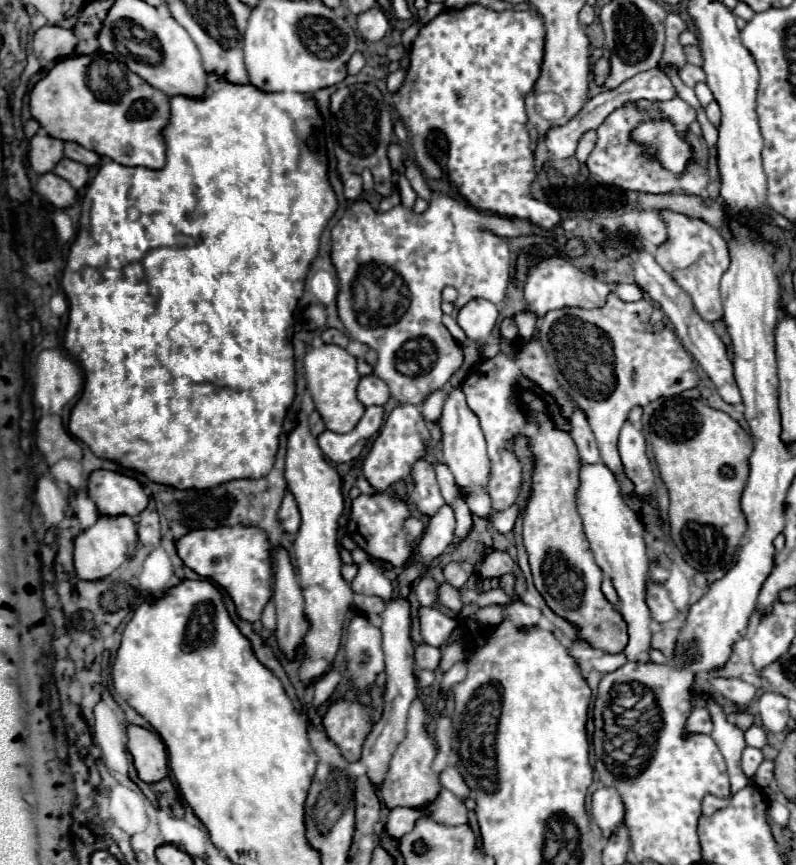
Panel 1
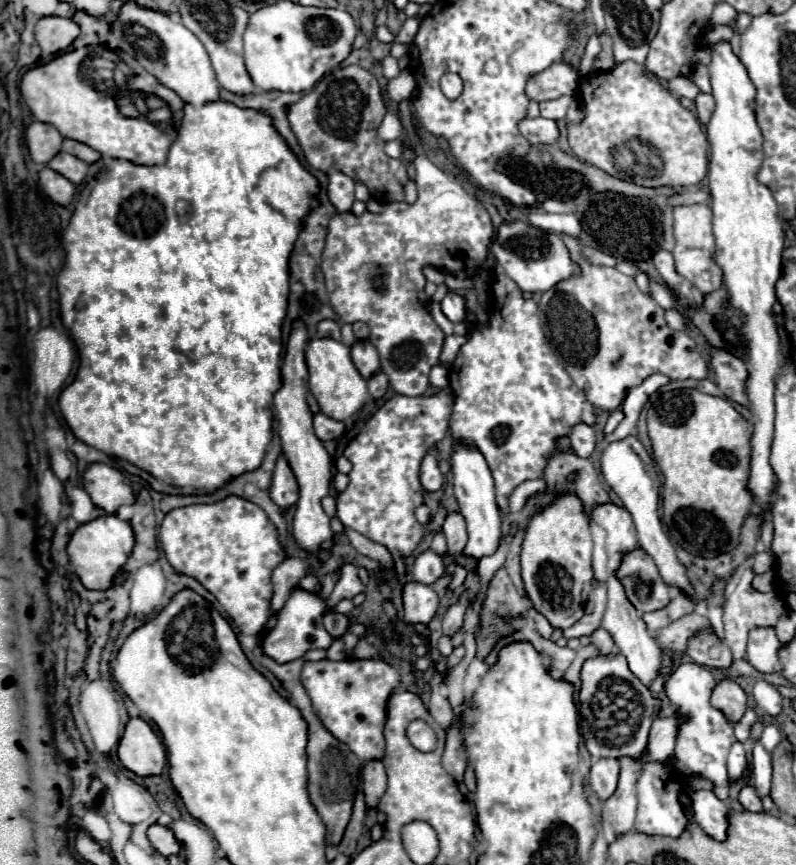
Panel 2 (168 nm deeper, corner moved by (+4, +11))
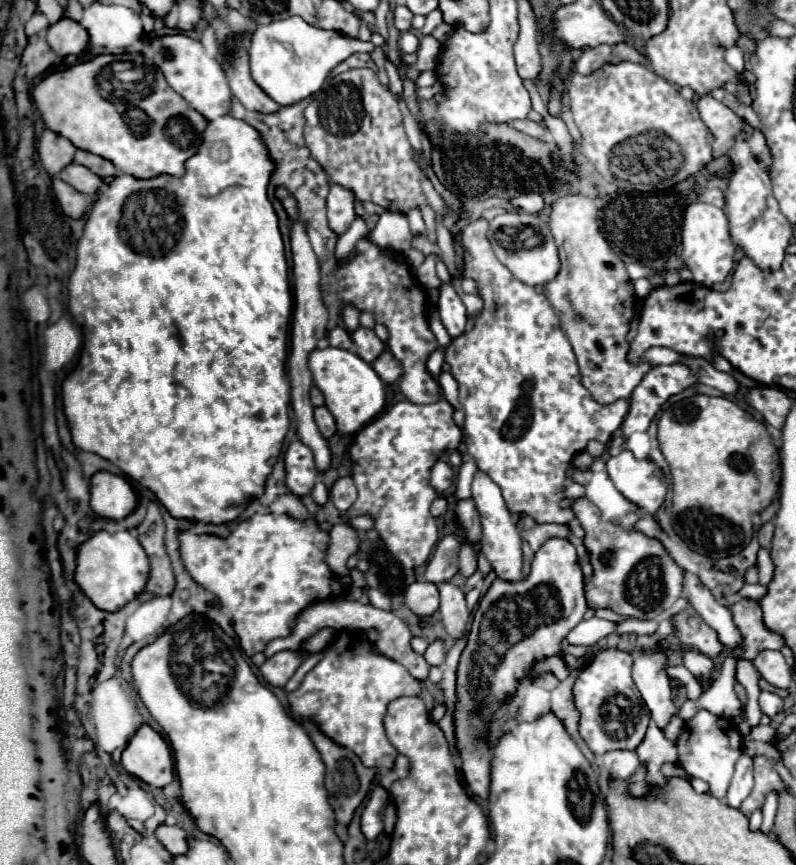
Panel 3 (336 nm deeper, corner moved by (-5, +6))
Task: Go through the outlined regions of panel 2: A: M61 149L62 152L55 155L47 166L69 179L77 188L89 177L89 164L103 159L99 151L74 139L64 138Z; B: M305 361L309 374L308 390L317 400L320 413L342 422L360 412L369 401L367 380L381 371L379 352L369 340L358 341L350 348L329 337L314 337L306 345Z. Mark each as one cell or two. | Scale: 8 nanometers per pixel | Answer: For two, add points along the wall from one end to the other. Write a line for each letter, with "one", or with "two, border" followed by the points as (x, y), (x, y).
A: two, border (62, 152), (66, 151), (74, 154), (88, 164)
B: two, border (351, 348), (350, 359), (356, 370), (366, 380)

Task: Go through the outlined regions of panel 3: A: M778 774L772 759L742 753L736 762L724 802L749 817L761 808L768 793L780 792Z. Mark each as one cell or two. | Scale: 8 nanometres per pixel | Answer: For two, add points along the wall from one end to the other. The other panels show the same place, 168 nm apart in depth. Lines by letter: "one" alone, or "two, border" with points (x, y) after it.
A: two, border (753, 757), (753, 785), (739, 808)

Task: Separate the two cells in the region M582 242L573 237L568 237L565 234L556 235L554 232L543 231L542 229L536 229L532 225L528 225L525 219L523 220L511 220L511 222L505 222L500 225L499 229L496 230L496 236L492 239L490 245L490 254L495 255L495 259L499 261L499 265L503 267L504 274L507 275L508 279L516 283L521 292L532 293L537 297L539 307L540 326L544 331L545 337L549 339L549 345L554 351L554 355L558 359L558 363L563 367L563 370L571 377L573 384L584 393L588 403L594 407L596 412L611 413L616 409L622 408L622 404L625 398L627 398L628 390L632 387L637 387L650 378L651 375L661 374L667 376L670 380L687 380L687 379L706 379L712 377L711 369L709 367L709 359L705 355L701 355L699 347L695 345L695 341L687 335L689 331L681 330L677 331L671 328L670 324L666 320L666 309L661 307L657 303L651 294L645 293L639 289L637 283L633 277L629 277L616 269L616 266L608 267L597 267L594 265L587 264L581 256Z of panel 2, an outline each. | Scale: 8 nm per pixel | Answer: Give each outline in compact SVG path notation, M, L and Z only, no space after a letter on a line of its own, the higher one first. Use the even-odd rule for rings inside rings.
M525 219L511 220L500 225L490 245L490 254L495 255L508 279L516 283L521 292L538 296L555 287L557 283L582 275L581 267L571 259L571 254L560 235L536 229Z
M560 234L560 237L569 249L571 259L581 267L582 275L559 282L551 290L538 295L540 326L549 339L558 363L596 412L611 413L622 408L628 390L641 385L654 374L665 375L670 380L702 380L712 377L709 359L706 355L703 359L699 347L687 335L689 331L671 328L666 320L666 309L651 294L641 291L633 277L621 273L616 266L597 267L587 264L581 256L582 242L565 234Z

